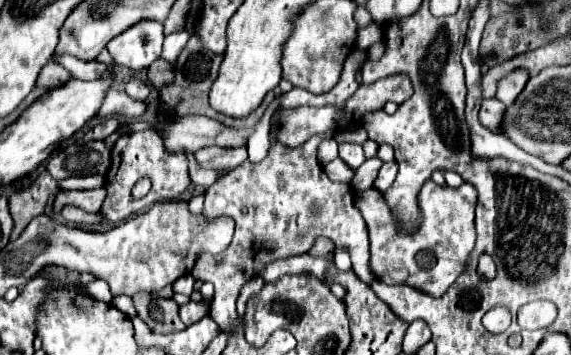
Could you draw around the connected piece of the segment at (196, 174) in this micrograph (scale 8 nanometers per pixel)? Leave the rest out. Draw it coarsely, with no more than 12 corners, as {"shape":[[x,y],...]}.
{"shape":[[186,153],[191,183],[207,189],[219,171],[197,169],[193,153]]}

